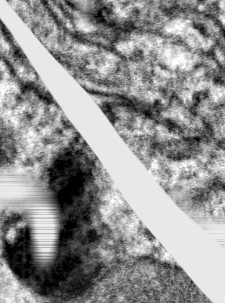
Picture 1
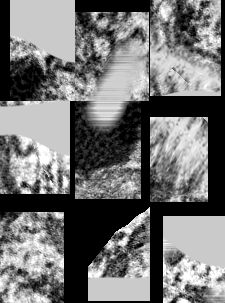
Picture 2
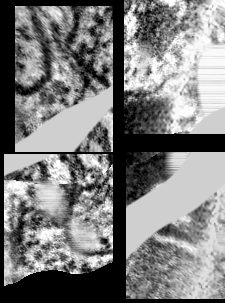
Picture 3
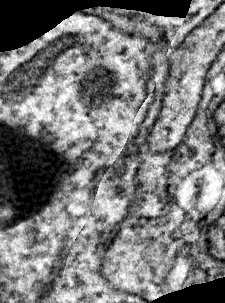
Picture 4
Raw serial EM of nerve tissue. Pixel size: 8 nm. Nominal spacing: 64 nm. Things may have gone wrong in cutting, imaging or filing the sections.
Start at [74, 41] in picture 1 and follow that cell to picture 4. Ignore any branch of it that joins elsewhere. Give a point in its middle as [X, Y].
[184, 82]

